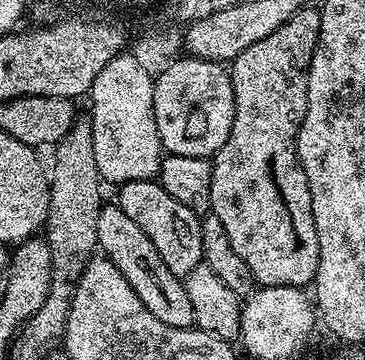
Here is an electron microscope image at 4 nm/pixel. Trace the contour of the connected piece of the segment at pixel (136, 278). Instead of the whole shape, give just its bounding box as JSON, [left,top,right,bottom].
[97,203,194,328]

